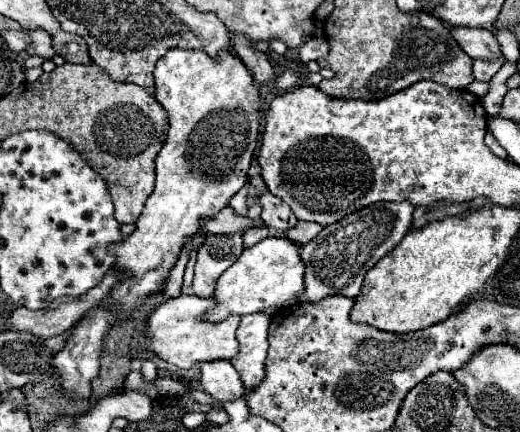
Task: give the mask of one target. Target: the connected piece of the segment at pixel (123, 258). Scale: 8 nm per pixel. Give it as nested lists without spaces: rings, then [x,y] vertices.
[[[169,50],[155,68],[155,98],[167,110],[169,116],[169,134],[155,158],[157,164],[157,182],[153,194],[147,198],[145,208],[137,220],[137,230],[127,236],[123,242],[111,246],[111,254],[115,254],[115,266],[123,274],[133,274],[127,280],[121,280],[109,294],[109,300],[89,312],[77,326],[61,352],[53,358],[53,372],[61,382],[61,388],[71,394],[75,400],[87,398],[91,394],[91,380],[99,372],[99,356],[103,350],[103,336],[117,322],[119,316],[135,310],[143,298],[161,290],[161,282],[167,280],[171,268],[177,262],[177,256],[187,242],[189,236],[195,236],[199,230],[199,222],[203,218],[211,218],[219,210],[223,210],[233,194],[237,194],[247,182],[247,170],[255,156],[255,148],[259,142],[259,86],[253,80],[249,68],[233,56],[229,50],[221,50],[217,58],[211,58],[203,50]]]

